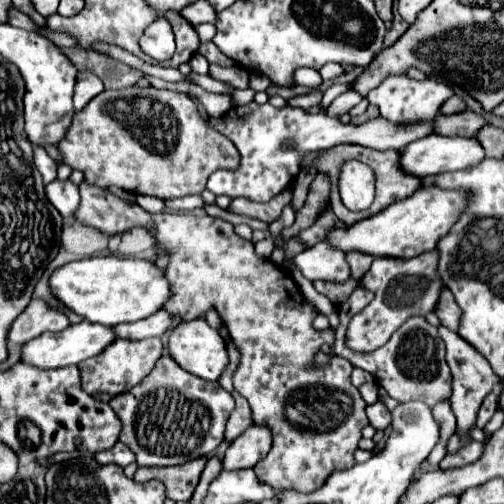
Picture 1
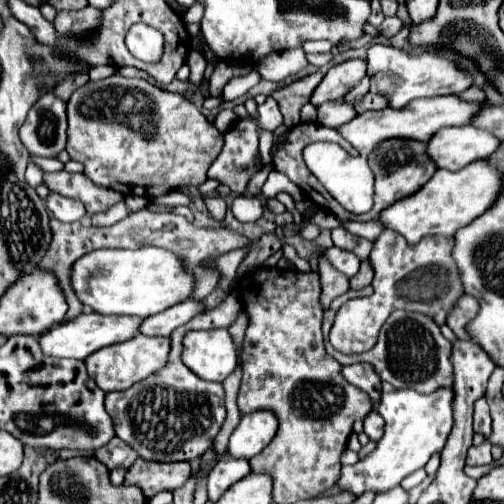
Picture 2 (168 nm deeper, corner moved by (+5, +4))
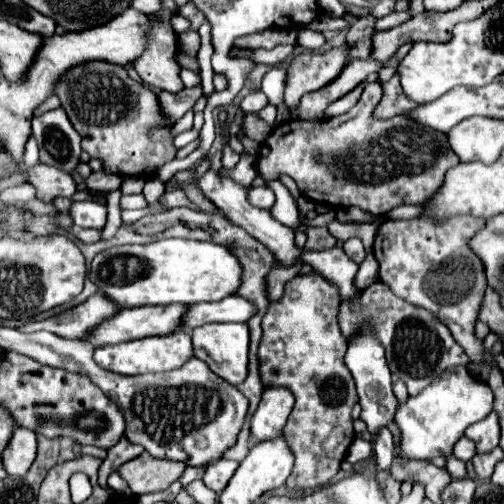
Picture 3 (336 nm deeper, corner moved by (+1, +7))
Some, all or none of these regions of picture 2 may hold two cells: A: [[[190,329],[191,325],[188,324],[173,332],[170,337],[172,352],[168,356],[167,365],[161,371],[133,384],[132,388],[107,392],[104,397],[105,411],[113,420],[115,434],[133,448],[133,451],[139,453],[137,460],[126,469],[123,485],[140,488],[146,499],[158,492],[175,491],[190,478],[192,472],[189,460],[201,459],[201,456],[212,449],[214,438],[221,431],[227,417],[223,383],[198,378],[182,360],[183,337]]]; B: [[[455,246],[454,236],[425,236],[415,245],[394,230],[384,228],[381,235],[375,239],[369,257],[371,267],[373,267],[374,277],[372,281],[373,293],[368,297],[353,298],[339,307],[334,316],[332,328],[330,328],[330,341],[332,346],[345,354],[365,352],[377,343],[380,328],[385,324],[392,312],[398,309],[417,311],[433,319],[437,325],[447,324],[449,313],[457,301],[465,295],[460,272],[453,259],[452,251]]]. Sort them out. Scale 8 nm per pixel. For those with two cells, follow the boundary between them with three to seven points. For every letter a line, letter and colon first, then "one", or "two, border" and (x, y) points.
A: two, border (139, 457), (155, 461), (183, 460), (188, 463)
B: one

